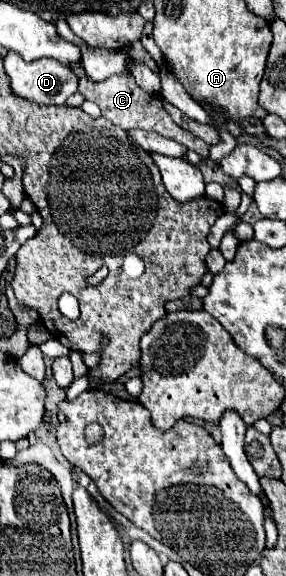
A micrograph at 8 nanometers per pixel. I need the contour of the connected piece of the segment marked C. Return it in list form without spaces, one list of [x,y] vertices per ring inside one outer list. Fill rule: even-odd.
[[[116,74],[104,82],[92,82],[88,76],[82,76],[78,78],[78,92],[86,98],[86,100],[92,100],[100,106],[102,110],[102,116],[108,118],[110,122],[114,122],[116,126],[124,128],[124,130],[134,130],[134,128],[142,128],[142,130],[152,130],[152,132],[158,132],[158,134],[164,134],[184,146],[188,146],[188,150],[194,150],[198,152],[200,156],[204,156],[208,160],[208,144],[202,142],[200,138],[192,136],[188,130],[180,128],[172,118],[170,114],[166,112],[164,104],[162,104],[162,98],[156,96],[156,94],[148,94],[146,90],[142,90],[132,76],[128,74]]]

